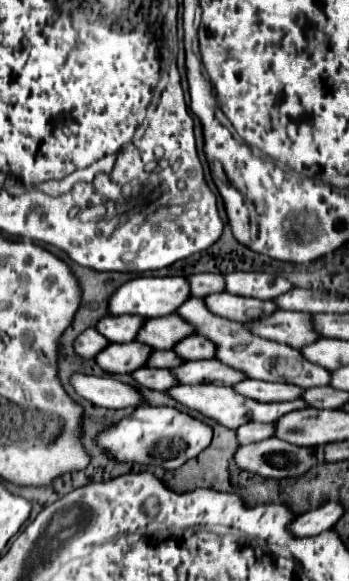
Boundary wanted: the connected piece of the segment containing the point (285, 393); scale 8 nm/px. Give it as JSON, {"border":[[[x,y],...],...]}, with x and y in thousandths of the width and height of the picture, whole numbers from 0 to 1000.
{"border":[[[699,652],[676,663],[665,663],[665,670],[682,680],[699,680],[711,687],[728,690],[842,690],[860,683],[860,666],[837,666],[825,659],[768,659],[768,656],[728,656],[728,652]]]}

